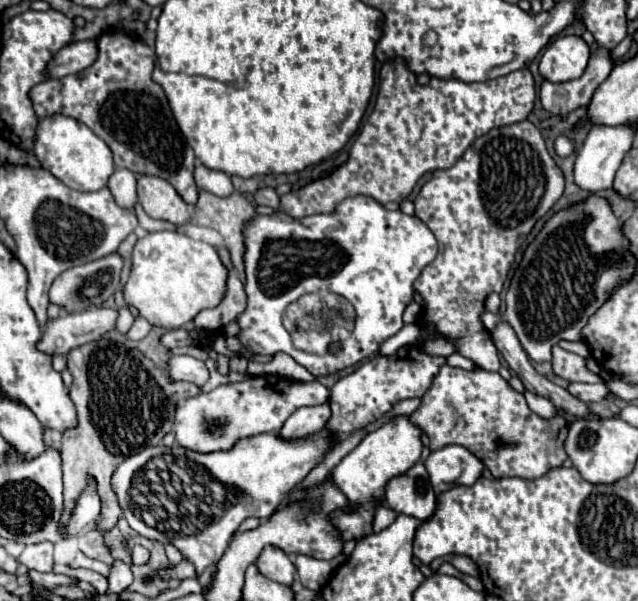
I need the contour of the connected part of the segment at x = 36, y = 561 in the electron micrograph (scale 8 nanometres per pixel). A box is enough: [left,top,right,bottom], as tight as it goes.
[18,541,54,571]

